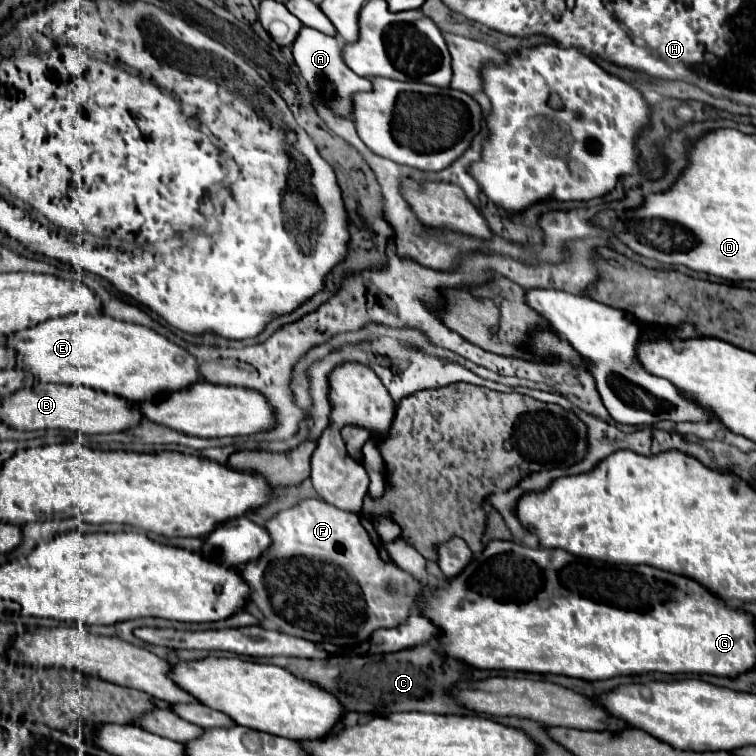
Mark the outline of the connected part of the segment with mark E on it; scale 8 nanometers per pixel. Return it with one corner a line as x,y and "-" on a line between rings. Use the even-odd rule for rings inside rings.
76,312
62,318
52,318
46,322
40,322
38,326
14,332
6,336
4,346
16,352
16,370
28,372
34,376
34,382
44,384
70,384
70,386
88,386
106,394
120,396
124,400
148,400
154,396
160,396
170,390
182,390
190,384
200,382
200,374
196,368
196,358
188,354
184,348
172,344
164,336
156,334
154,330
122,320
114,320
106,314
92,316
86,312

